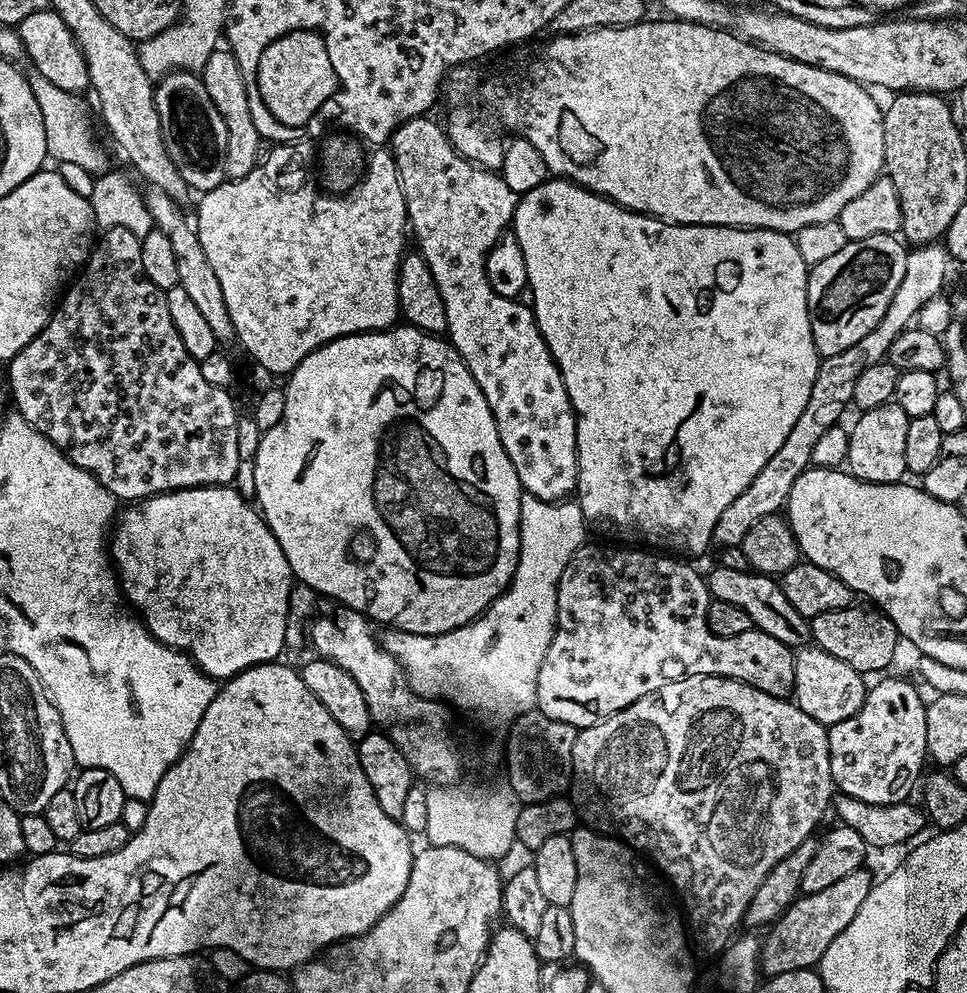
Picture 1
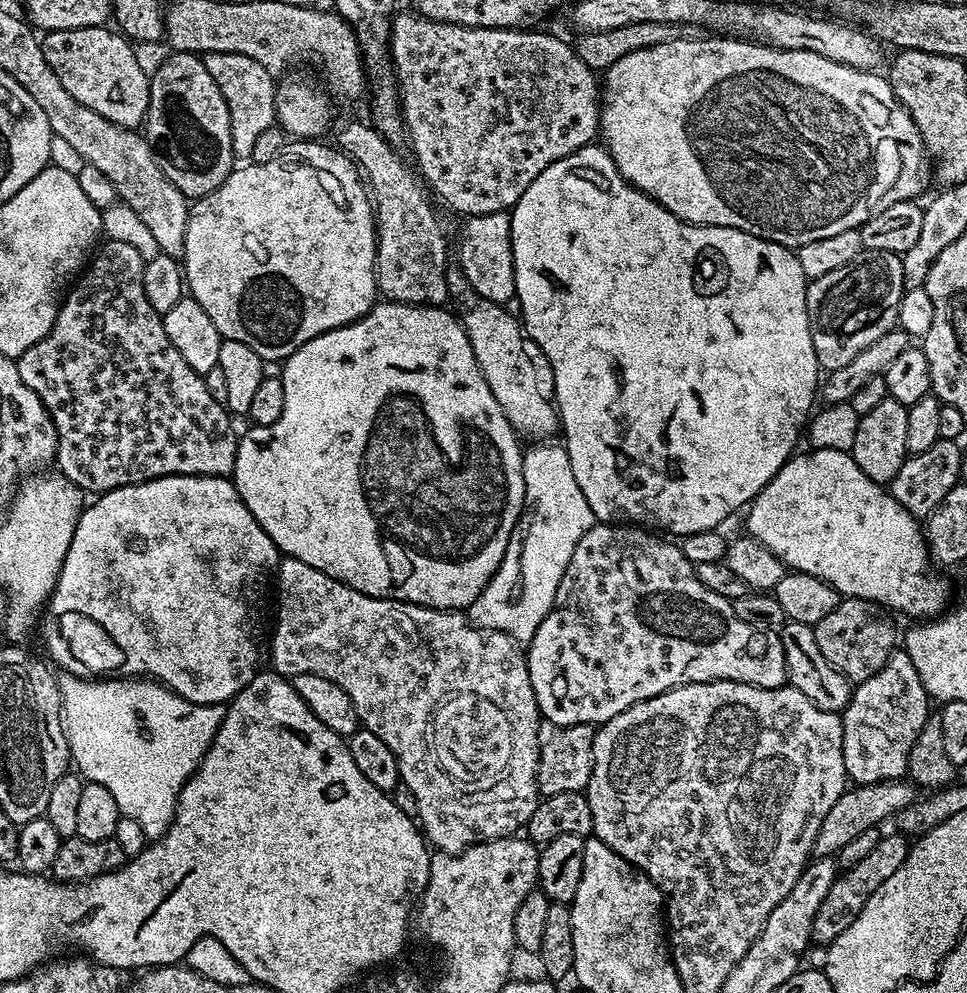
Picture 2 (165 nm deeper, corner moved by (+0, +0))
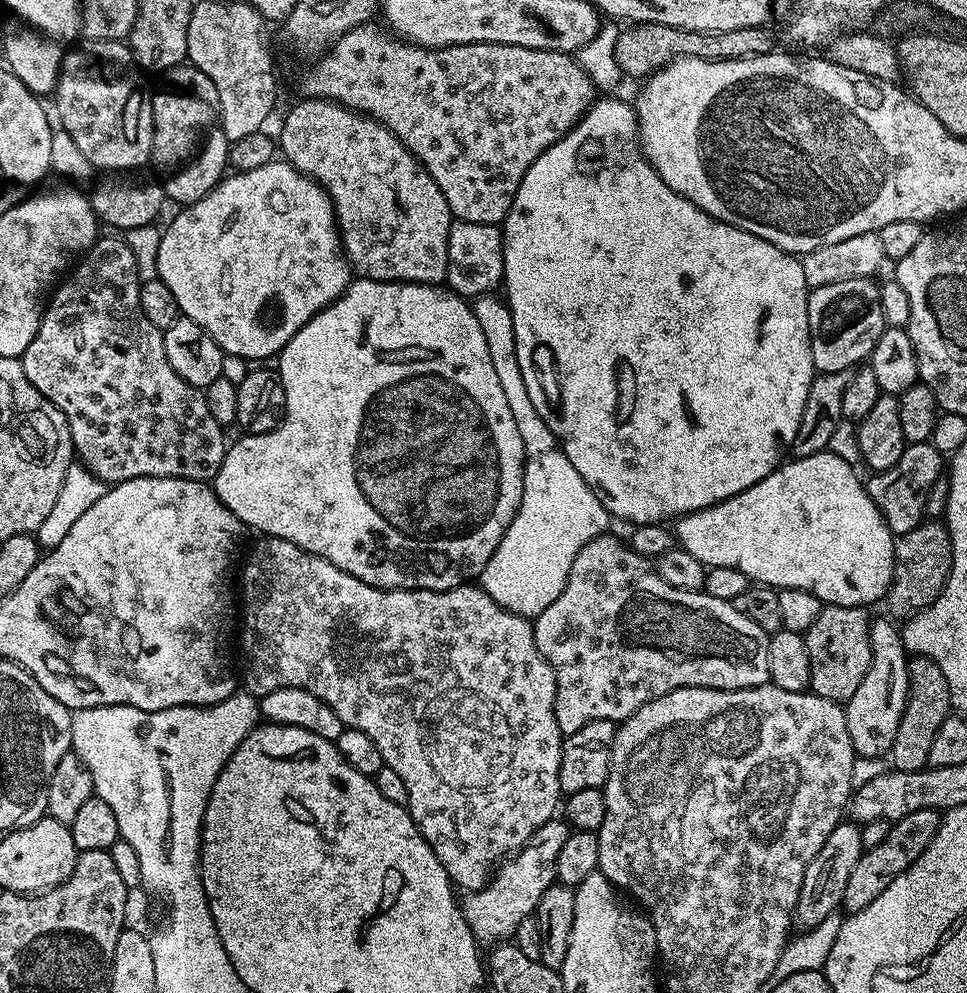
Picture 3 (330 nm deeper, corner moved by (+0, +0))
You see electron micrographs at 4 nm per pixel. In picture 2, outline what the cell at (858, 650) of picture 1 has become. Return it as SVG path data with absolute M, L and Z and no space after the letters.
M841 599L831 614L826 614L822 622L814 625L818 650L822 650L822 658L826 658L826 662L830 662L830 666L834 666L849 682L853 685L861 684L866 678L878 674L878 670L882 670L893 652L897 651L898 632L896 636L896 624L892 619L894 616L889 609L872 600Z

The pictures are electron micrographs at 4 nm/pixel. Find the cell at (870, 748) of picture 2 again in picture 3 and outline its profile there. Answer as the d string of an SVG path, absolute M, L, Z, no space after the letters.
M872 620L870 626L870 670L866 670L866 678L862 678L862 686L854 690L854 694L846 701L844 713L846 726L850 730L850 742L857 756L887 757L894 746L894 734L898 734L898 722L902 722L904 707L908 704L908 662L910 653L904 648L901 629L891 624L893 621Z

